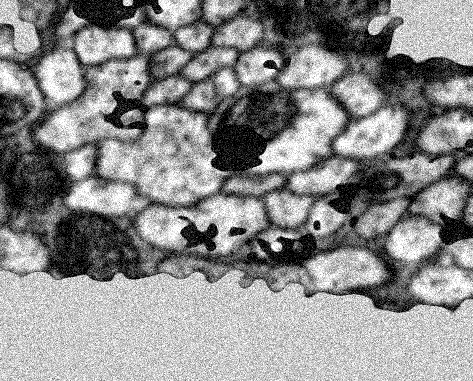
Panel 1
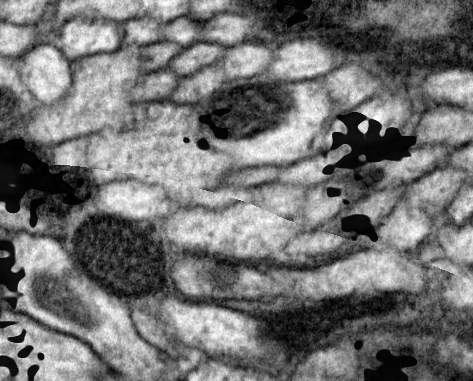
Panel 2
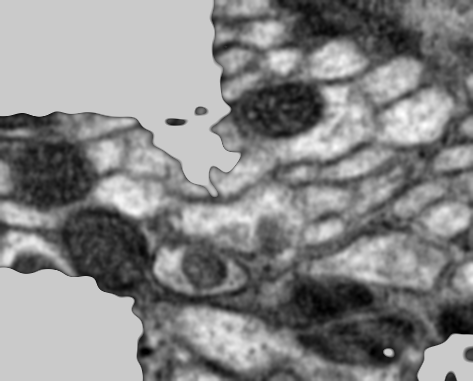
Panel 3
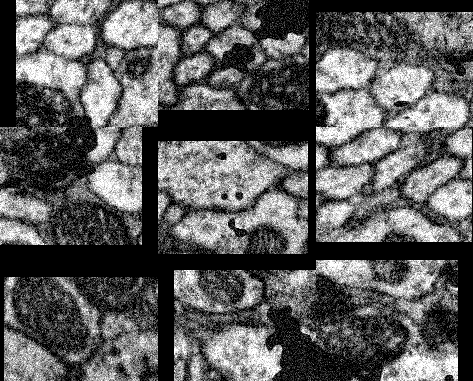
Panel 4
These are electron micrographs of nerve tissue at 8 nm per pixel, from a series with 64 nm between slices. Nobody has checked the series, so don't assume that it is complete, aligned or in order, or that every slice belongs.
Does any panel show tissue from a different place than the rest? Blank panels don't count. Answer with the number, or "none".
none

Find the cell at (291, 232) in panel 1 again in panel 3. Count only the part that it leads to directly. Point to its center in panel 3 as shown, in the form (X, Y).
(327, 230)

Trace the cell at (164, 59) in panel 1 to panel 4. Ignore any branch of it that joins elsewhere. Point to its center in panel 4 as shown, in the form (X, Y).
(193, 40)

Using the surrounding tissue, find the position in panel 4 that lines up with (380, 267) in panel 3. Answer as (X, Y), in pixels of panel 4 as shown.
(364, 273)

